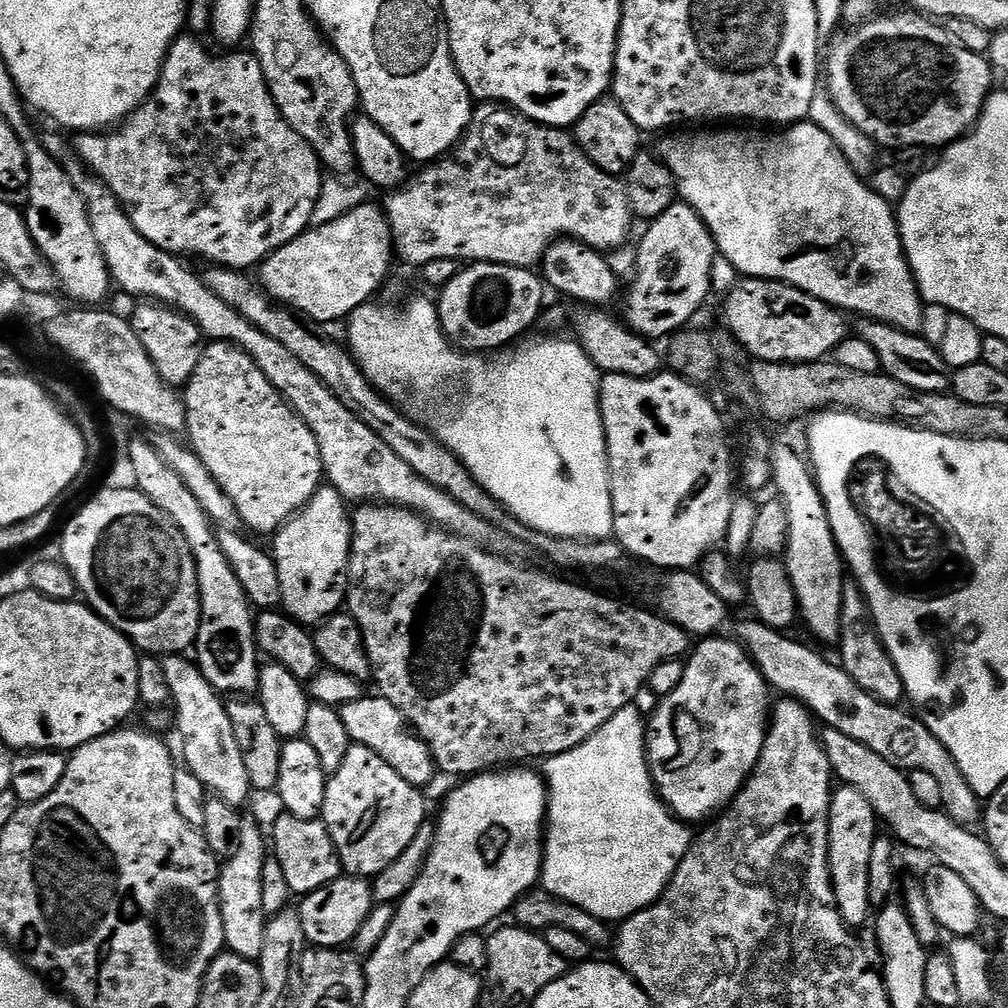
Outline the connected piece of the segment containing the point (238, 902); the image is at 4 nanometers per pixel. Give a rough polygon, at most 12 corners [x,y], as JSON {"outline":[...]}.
{"outline":[[246,826],[220,869],[227,951],[259,961],[266,913],[262,866],[270,848]]}

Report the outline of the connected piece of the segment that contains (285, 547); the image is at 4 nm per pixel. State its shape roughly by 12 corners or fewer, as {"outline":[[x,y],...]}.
{"outline":[[321,486],[271,537],[283,611],[318,626],[348,598],[352,521]]}

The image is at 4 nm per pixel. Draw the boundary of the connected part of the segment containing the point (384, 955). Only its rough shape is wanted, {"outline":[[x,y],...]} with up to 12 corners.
{"outline":[[528,766],[444,800],[418,882],[367,957],[415,986],[541,883]]}

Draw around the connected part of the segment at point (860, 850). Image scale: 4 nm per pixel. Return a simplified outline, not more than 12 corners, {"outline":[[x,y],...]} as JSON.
{"outline":[[861,792],[832,793],[828,861],[836,909],[859,930],[874,912],[878,817]]}

